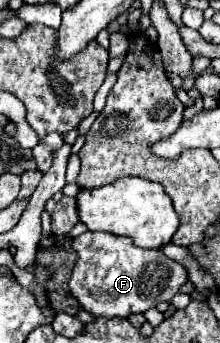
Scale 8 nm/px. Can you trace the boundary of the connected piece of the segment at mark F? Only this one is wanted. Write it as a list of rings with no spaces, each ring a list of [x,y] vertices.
[[[84,232],[82,236],[74,238],[72,246],[78,252],[78,262],[70,278],[70,292],[82,304],[82,308],[92,312],[94,316],[128,318],[130,314],[142,314],[148,308],[154,308],[158,302],[170,302],[174,294],[180,290],[180,286],[188,280],[186,268],[182,264],[170,260],[160,250],[138,248],[131,238],[125,236],[112,236],[108,232]]]

